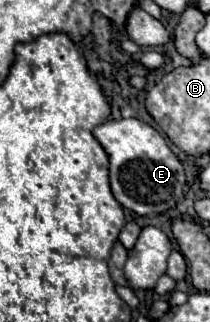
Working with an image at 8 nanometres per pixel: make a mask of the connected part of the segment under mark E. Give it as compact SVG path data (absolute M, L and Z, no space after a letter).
M140 119L106 121L94 129L94 137L110 157L110 187L114 199L138 213L164 213L174 209L186 187L186 173L180 159L170 151L164 137Z

